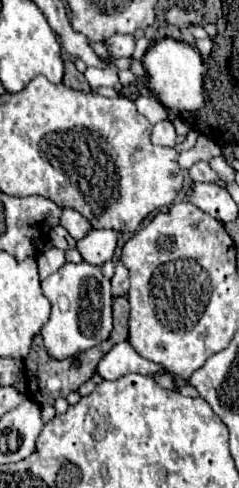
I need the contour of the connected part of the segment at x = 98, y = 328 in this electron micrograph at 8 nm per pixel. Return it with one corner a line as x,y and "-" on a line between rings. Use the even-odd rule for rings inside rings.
67,262
55,274
41,282
43,296
51,302
51,318
41,328
41,336
47,348
47,354
63,360
85,352
93,346
99,346
111,334
111,284
109,278
101,274
99,266
81,262

